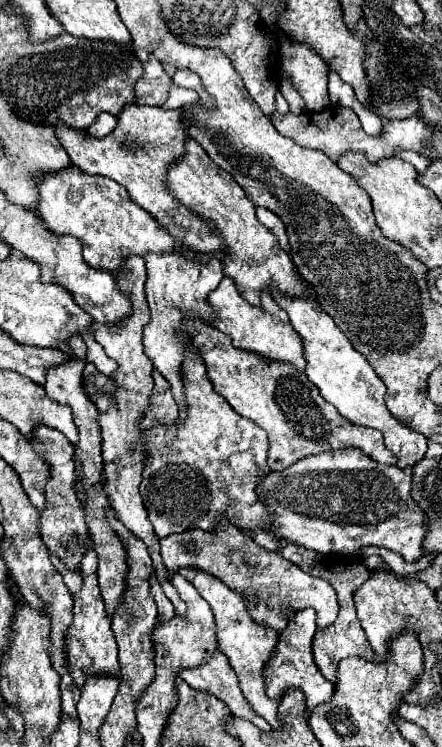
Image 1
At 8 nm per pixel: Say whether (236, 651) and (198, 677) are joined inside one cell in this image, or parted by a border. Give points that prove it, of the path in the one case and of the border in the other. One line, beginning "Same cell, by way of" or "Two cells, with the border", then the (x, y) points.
Two cells, with the border (218, 649), (221, 649), (221, 652), (227, 657), (229, 664), (237, 672), (243, 696), (249, 701), (252, 709), (258, 712), (270, 725)

